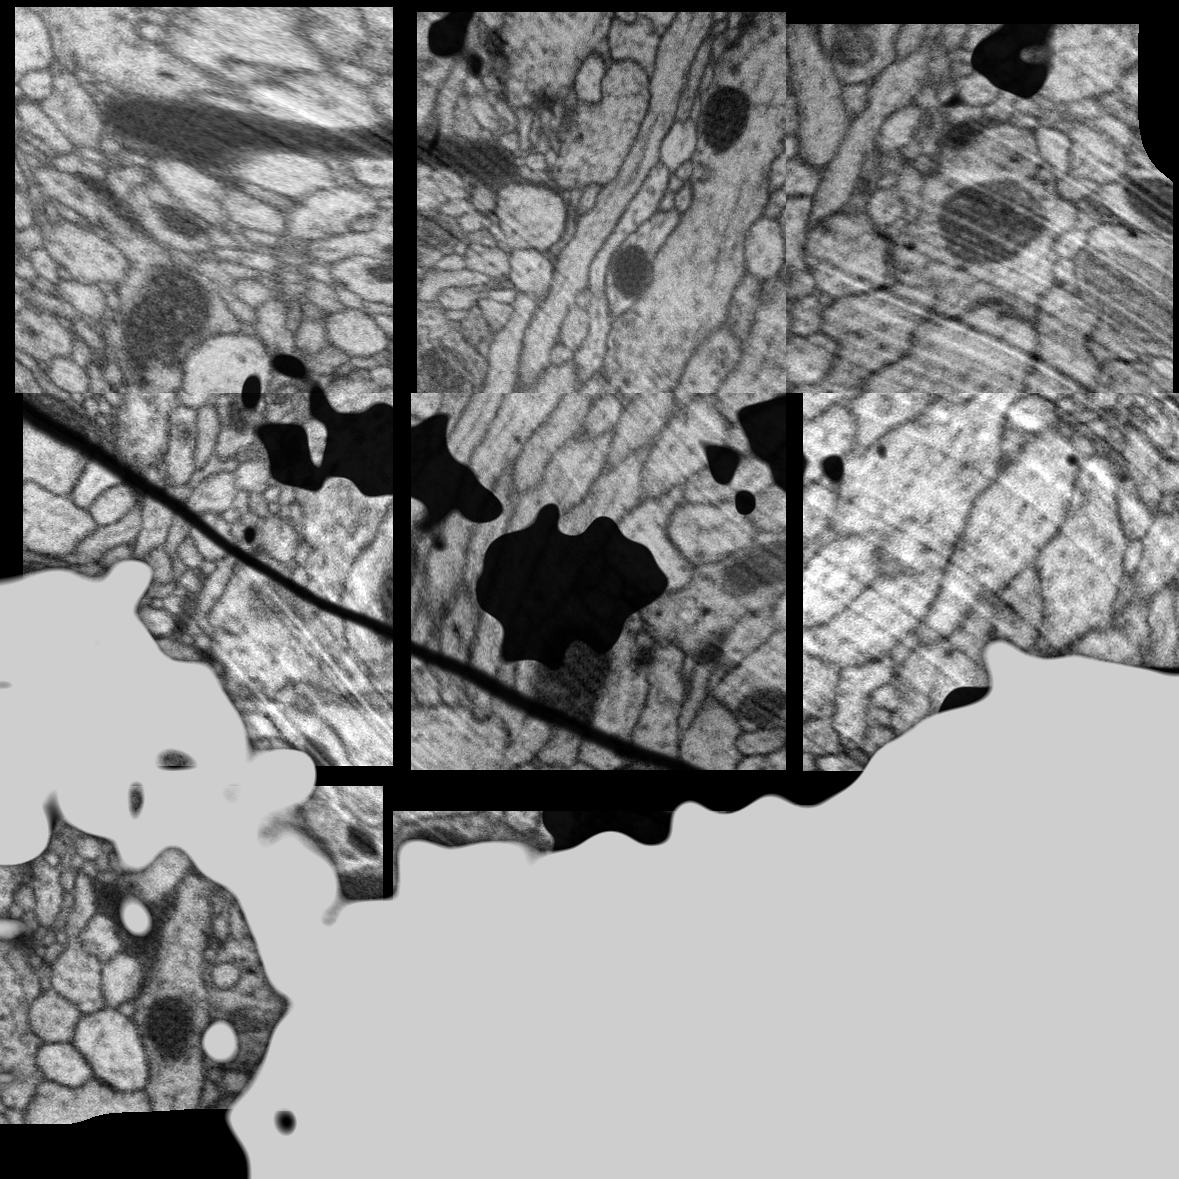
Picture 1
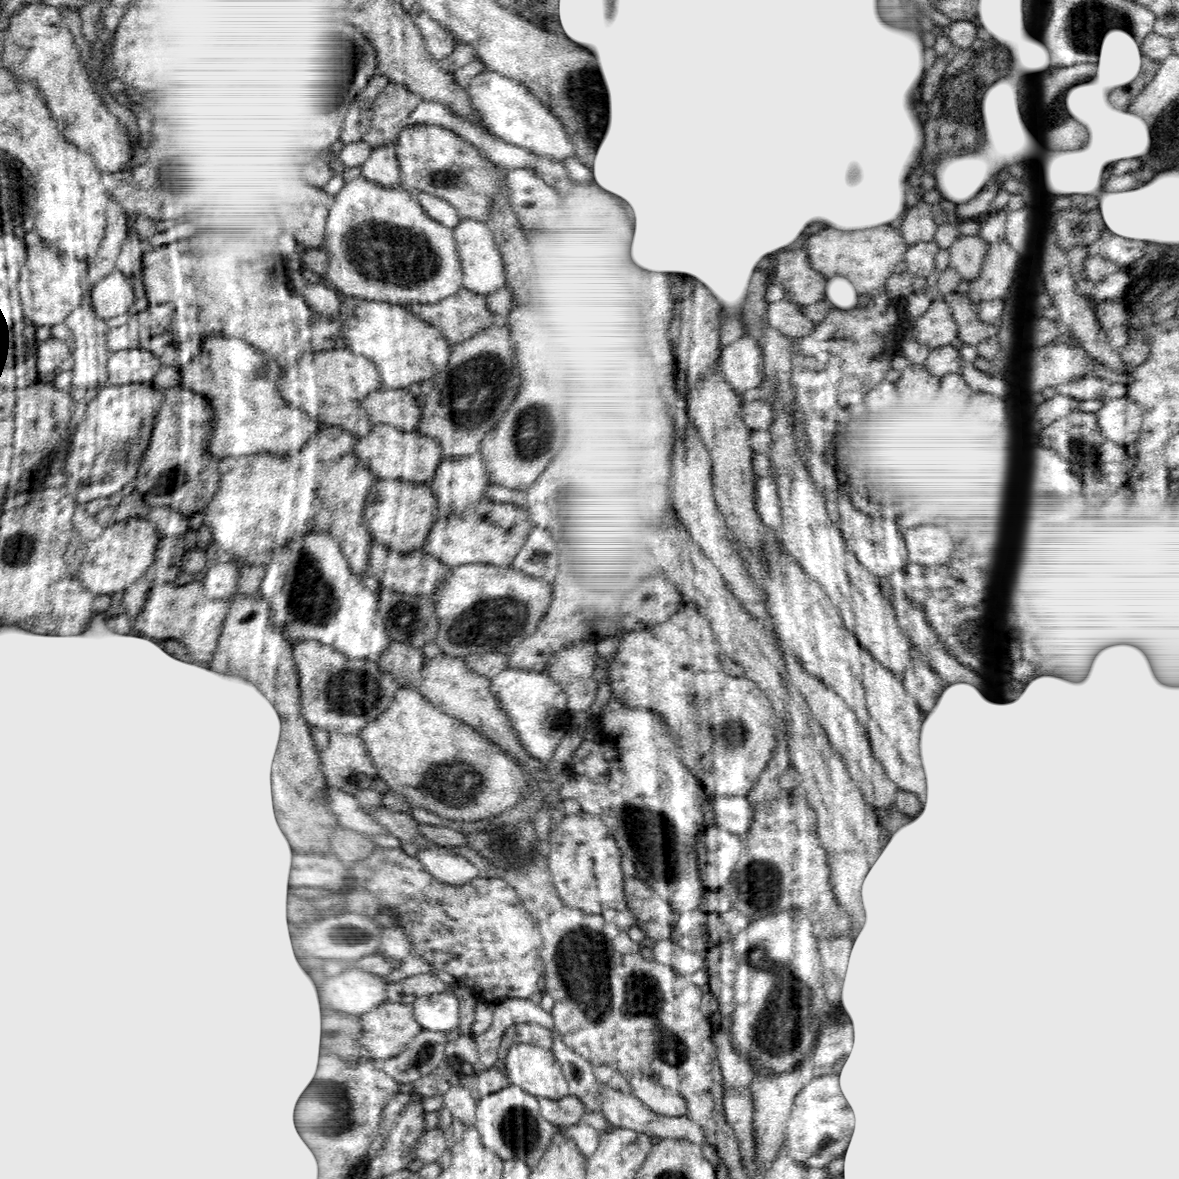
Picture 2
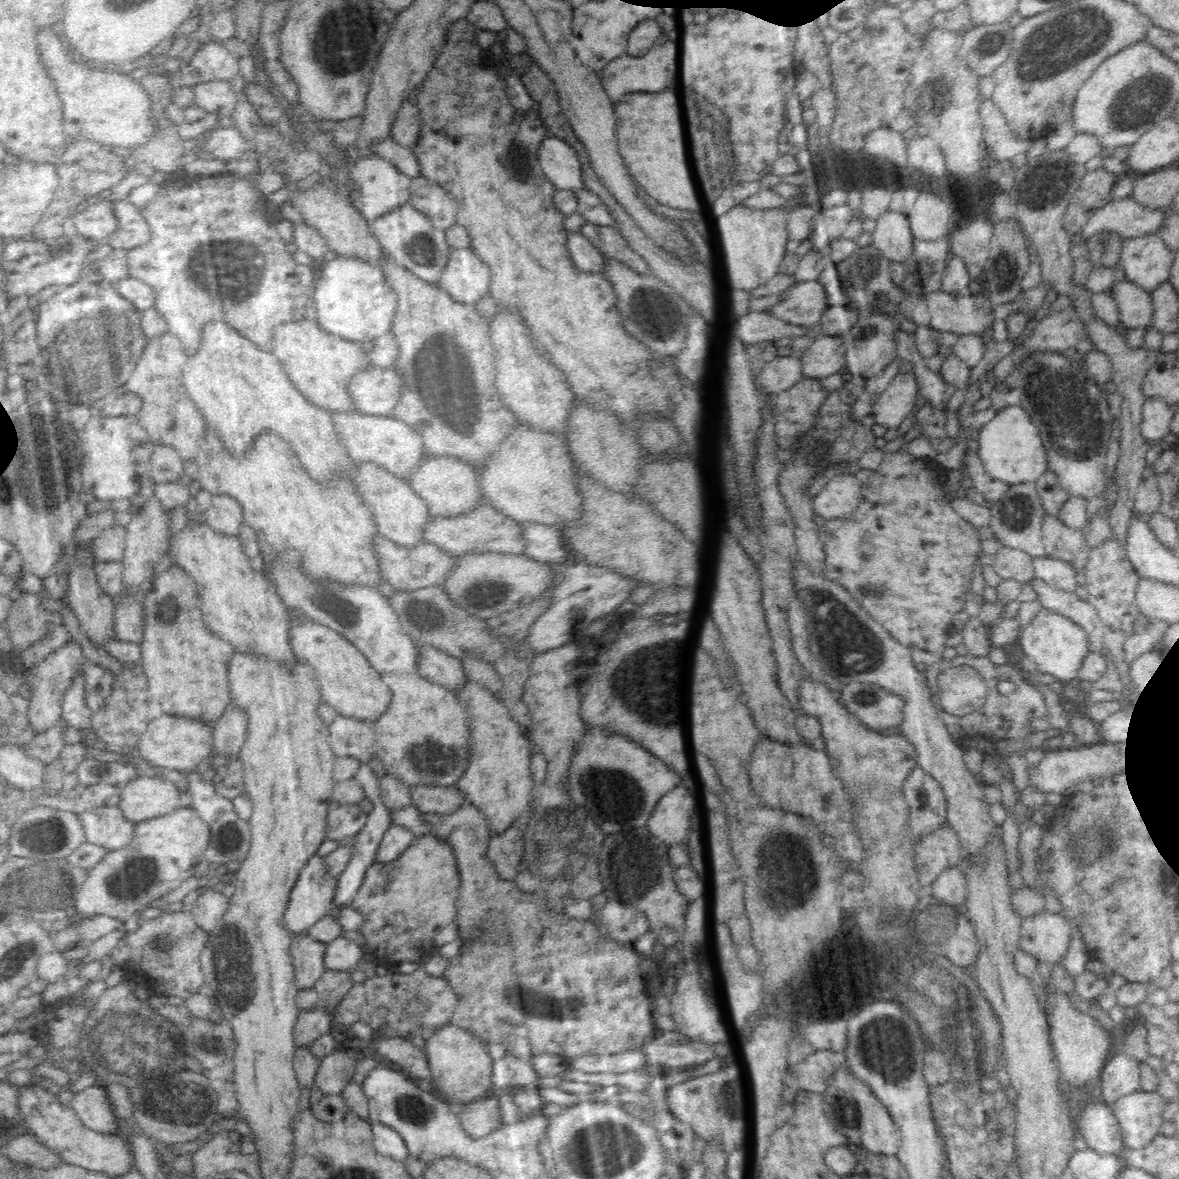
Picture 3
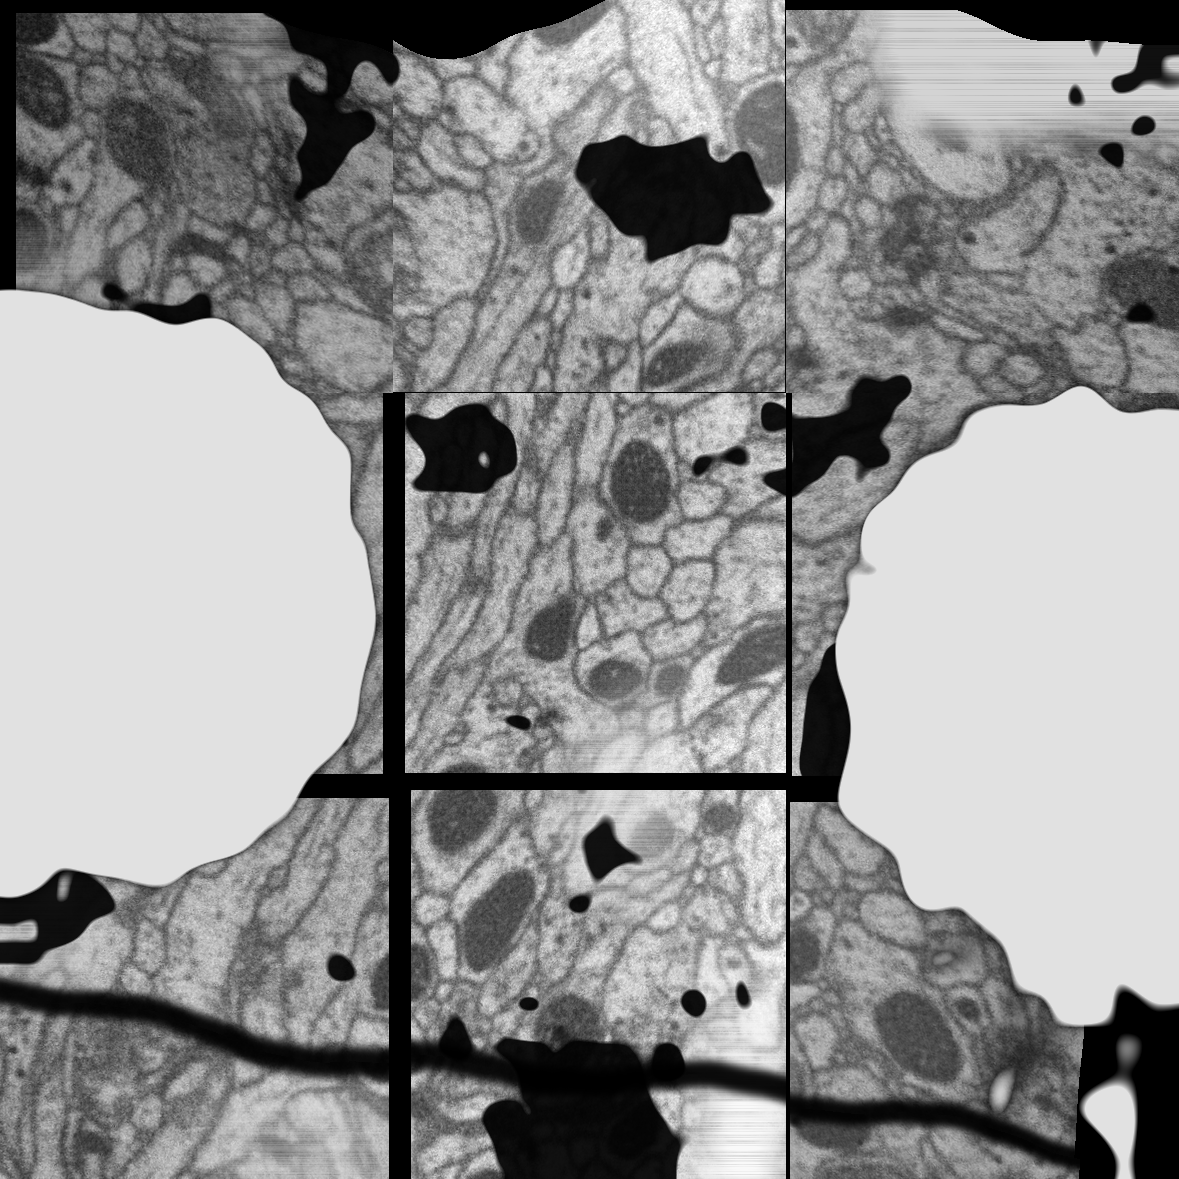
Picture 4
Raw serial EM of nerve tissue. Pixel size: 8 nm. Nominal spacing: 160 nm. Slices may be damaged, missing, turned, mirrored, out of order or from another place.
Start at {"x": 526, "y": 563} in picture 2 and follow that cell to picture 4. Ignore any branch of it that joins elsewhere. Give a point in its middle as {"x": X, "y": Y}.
{"x": 588, "y": 629}

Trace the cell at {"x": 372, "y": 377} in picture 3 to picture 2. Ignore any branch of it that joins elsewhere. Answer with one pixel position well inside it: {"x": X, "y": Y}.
{"x": 398, "y": 407}

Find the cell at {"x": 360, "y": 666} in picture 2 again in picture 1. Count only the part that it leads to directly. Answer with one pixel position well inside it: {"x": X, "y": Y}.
{"x": 866, "y": 630}

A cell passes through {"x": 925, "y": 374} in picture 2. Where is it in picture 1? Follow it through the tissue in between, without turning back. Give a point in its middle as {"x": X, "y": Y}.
{"x": 457, "y": 298}

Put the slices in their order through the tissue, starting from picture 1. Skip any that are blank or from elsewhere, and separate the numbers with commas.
1, 3, 4, 2

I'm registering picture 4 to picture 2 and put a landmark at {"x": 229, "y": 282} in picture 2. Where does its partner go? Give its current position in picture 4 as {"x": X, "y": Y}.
{"x": 882, "y": 372}

